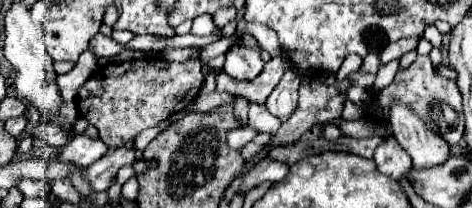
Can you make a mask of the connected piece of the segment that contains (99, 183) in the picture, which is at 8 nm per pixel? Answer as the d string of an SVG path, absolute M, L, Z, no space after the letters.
M116 149L116 151L108 151L102 159L92 163L90 167L86 167L84 173L86 173L86 177L90 177L90 185L94 185L94 191L106 191L110 187L112 177L126 163L128 165L134 163L134 151Z

